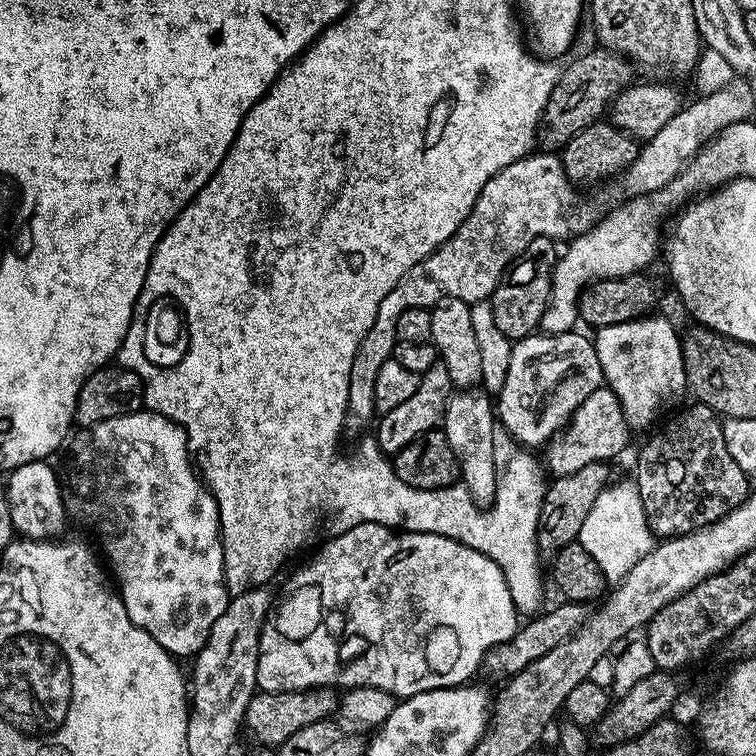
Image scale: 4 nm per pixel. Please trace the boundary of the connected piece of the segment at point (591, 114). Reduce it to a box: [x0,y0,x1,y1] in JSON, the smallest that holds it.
[539,46,632,150]

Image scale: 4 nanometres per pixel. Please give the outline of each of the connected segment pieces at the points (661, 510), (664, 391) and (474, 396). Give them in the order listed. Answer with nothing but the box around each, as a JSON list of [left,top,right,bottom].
[[634,402,750,538],[594,314,689,429],[442,390,498,506]]

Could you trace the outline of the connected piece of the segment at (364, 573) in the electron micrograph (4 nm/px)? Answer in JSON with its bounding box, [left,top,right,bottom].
[256,524,518,698]

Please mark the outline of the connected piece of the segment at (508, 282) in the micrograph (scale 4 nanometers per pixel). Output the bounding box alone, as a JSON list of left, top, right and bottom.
[490,236,557,340]

